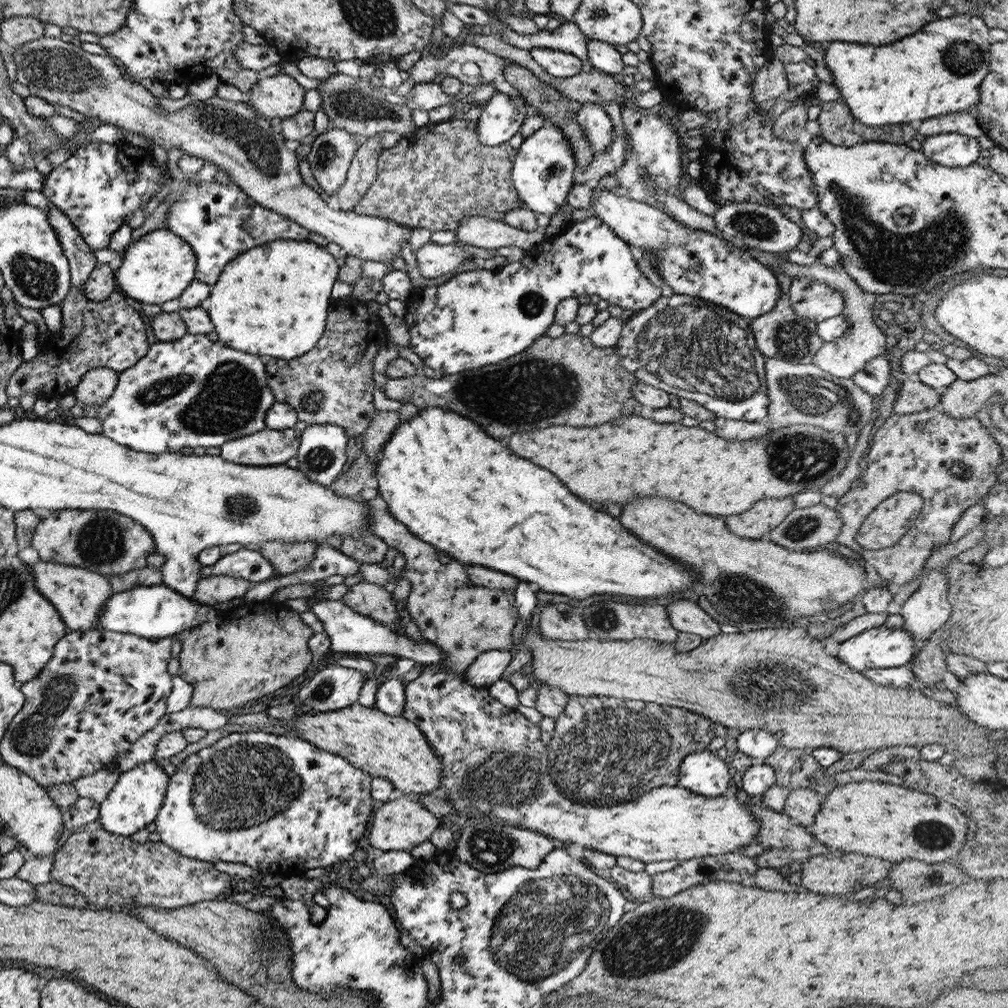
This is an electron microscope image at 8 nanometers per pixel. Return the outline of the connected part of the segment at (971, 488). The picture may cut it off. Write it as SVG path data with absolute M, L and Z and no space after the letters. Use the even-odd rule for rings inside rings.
M938 408L909 415L892 414L885 419L872 437L873 443L869 452L864 454L867 461L865 472L858 476L861 478L862 484L854 489L849 488L842 497L836 499L834 509L838 511L842 527L839 534L836 534L834 546L846 546L857 552L864 562L875 568L881 579L885 579L887 583L893 582L893 584L902 585L918 576L935 546L942 546L948 542L953 525L959 520L962 512L969 506L979 504L980 498L997 483L999 473L995 471L995 468L1002 462L1002 448L994 442L993 437L976 418L951 418L945 413L941 413ZM917 422L923 423L921 429L915 429ZM901 491L915 493L922 498L919 514L906 534L887 549L867 550L859 546L854 538L863 519L882 500Z

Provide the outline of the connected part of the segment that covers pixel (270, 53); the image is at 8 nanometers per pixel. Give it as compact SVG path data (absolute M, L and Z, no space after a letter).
M243 40L234 48L234 57L243 68L258 72L271 64L281 64L280 47L271 44L253 45Z

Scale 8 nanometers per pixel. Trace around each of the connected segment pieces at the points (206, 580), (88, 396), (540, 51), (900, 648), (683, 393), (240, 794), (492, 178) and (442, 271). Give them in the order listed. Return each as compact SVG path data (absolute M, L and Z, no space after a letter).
M224 574L205 576L196 582L191 598L201 605L215 606L231 599L243 597L248 583L242 578Z
M105 367L91 368L83 373L72 395L83 405L97 408L107 401L118 381L118 373Z
M530 48L529 56L551 76L567 78L581 71L581 61L572 54L550 48Z
M884 626L870 628L861 634L857 634L839 644L837 648L837 660L846 664L851 671L861 673L861 671L879 668L897 668L899 666L908 666L910 660L917 656L916 646L914 646L913 637L907 631L890 630Z
M672 294L662 296L654 300L647 308L638 310L629 318L624 320L623 326L617 342L614 344L618 359L622 367L636 376L636 380L643 381L655 388L663 389L663 392L671 393L671 396L681 396L685 400L692 400L695 404L703 406L705 410L713 413L716 417L725 416L727 420L741 420L745 422L759 422L766 415L768 396L766 393L767 385L765 384L764 361L765 357L759 352L759 349L753 343L750 336L748 324L750 321L743 317L732 314L731 311L724 310L722 307L712 306L706 300L685 296L684 294Z
M262 731L229 733L217 740L212 746L189 754L182 762L175 765L173 774L168 776L165 794L160 809L153 819L153 824L155 824L155 832L159 834L160 841L176 850L181 856L211 863L237 862L237 864L245 864L249 868L255 868L260 873L267 872L267 874L274 874L280 878L301 877L306 870L321 867L330 868L337 862L351 857L351 852L357 848L357 842L365 832L365 824L369 818L372 800L370 782L372 779L372 776L351 766L343 757L317 749L289 734L276 735Z
M452 119L443 123L428 123L415 128L411 134L403 135L396 146L383 149L377 156L376 177L351 210L359 215L392 220L409 229L425 228L432 233L455 230L464 216L482 216L501 221L508 210L525 207L516 198L511 186L510 173L516 150L509 147L508 142L491 147L479 144L475 122Z
M430 240L413 252L419 275L423 278L439 278L449 276L457 271L459 265L465 261L476 260L461 249L461 246L437 245Z

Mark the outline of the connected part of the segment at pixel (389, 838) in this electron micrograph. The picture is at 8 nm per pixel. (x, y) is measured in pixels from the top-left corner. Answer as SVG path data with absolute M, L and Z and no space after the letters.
M402 796L393 801L383 802L373 814L367 840L372 848L387 852L388 850L410 851L413 847L428 840L431 833L441 826L431 812L417 802L414 797Z

